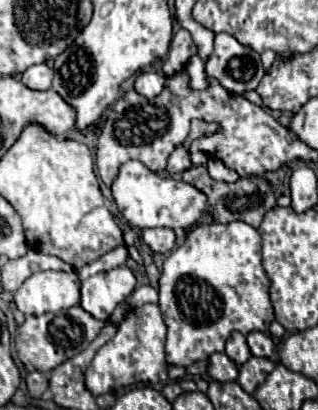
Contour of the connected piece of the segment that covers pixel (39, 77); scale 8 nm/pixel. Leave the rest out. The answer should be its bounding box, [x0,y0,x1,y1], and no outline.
[22,64,52,90]

